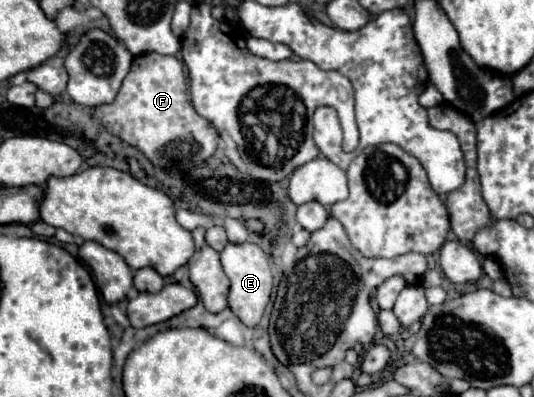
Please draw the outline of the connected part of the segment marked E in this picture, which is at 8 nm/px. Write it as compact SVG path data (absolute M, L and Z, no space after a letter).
M244 242L244 244L226 244L222 250L222 266L226 276L230 278L230 294L228 294L228 304L230 310L246 324L246 326L256 326L264 314L266 304L270 302L272 294L272 270L268 256L264 250L254 244L254 242Z

